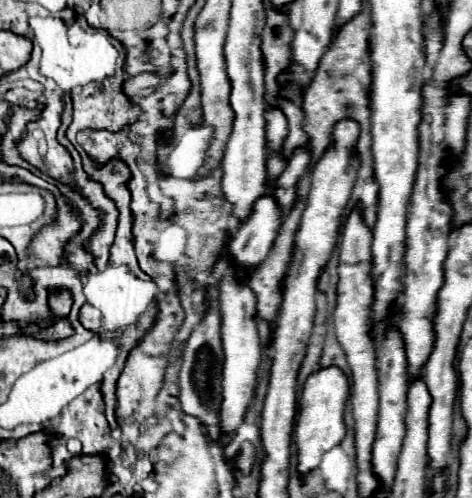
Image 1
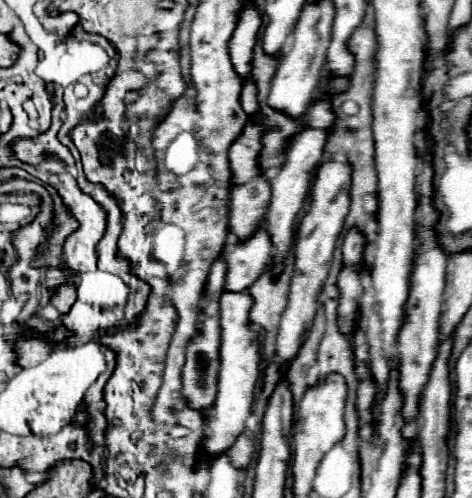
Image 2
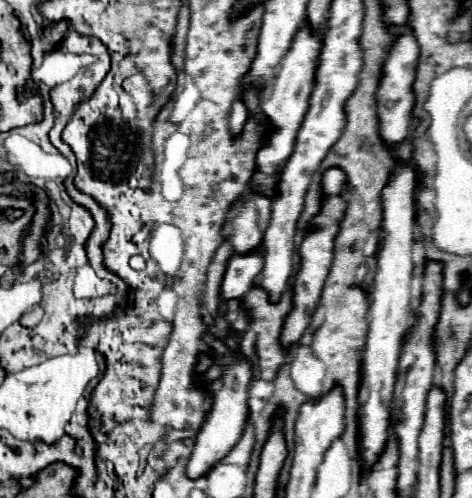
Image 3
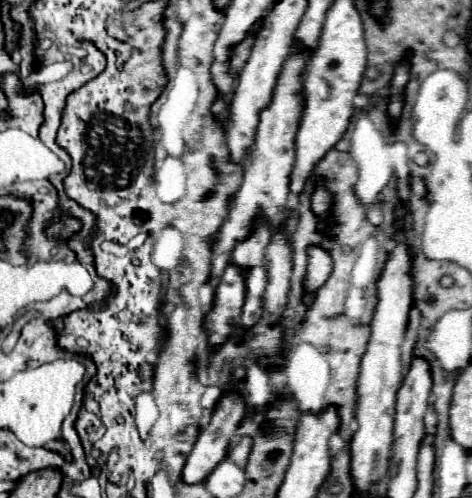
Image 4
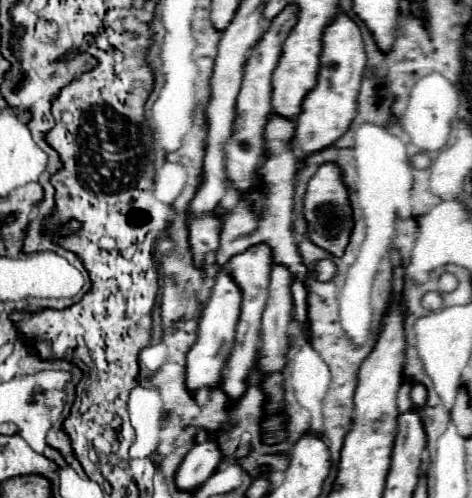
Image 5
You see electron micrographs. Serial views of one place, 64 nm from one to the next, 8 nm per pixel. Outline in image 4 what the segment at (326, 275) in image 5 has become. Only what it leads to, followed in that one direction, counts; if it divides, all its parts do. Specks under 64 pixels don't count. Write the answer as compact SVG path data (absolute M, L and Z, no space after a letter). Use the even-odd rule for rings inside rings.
M316 244L308 246L306 252L308 252L308 270L306 270L306 278L304 278L302 304L312 306L318 288L328 280L328 276L332 272L332 258L324 248L320 248Z

